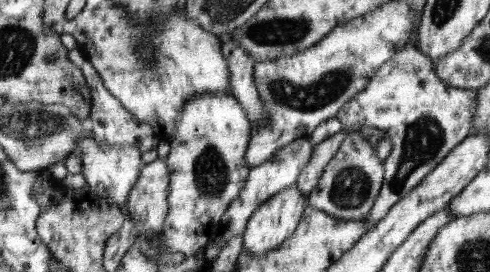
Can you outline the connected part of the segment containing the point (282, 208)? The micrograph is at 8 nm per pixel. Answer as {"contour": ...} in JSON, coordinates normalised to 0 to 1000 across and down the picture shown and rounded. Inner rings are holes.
{"contour":[[[606,676],[559,713],[549,739],[529,757],[502,827],[502,849],[494,860],[498,912],[512,934],[541,934],[565,912],[608,838],[622,779],[622,750],[627,750],[627,721],[608,695]]]}

